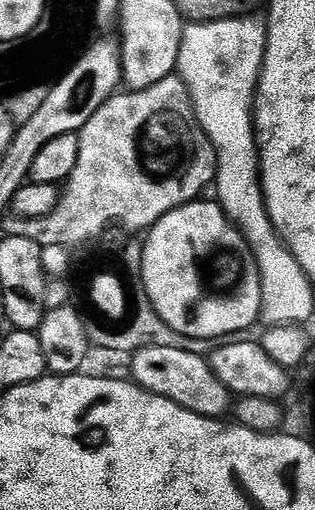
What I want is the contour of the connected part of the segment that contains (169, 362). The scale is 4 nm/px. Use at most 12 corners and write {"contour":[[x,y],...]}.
{"contour":[[133,352],[133,382],[208,419],[231,392],[203,356]]}

